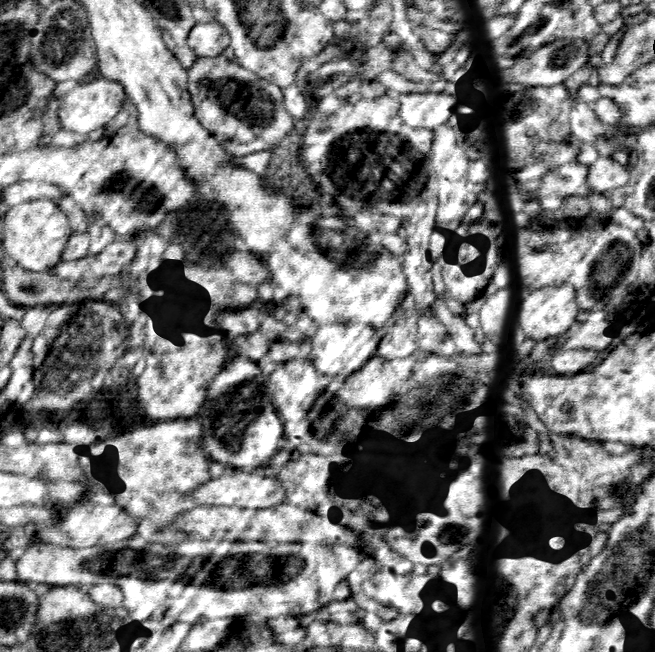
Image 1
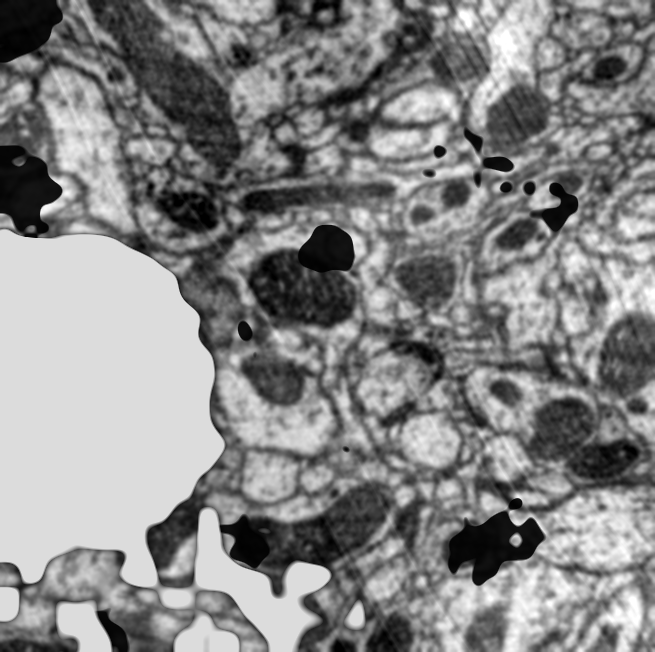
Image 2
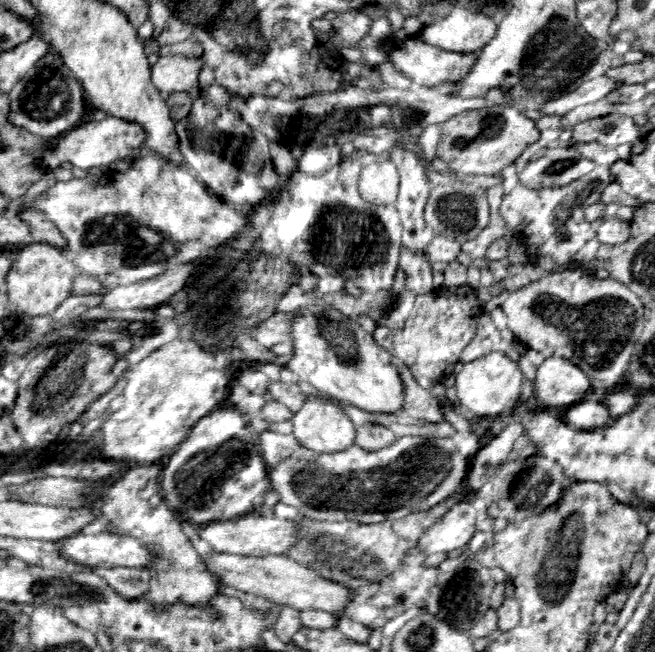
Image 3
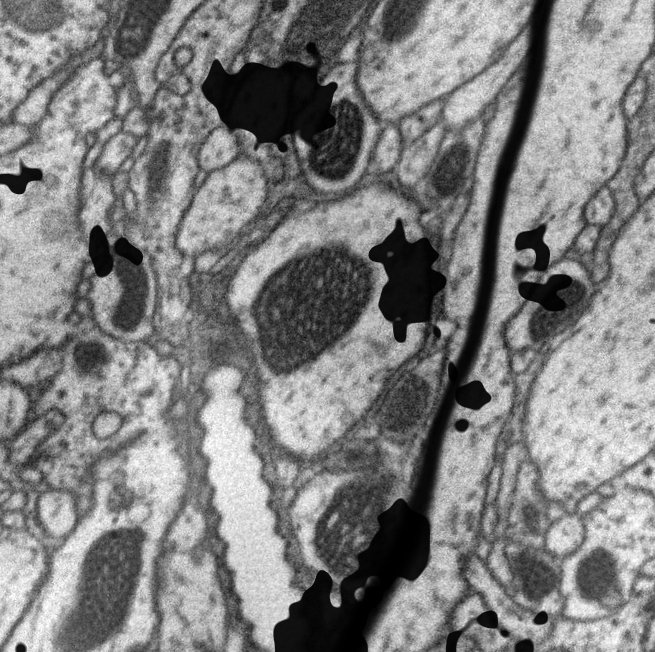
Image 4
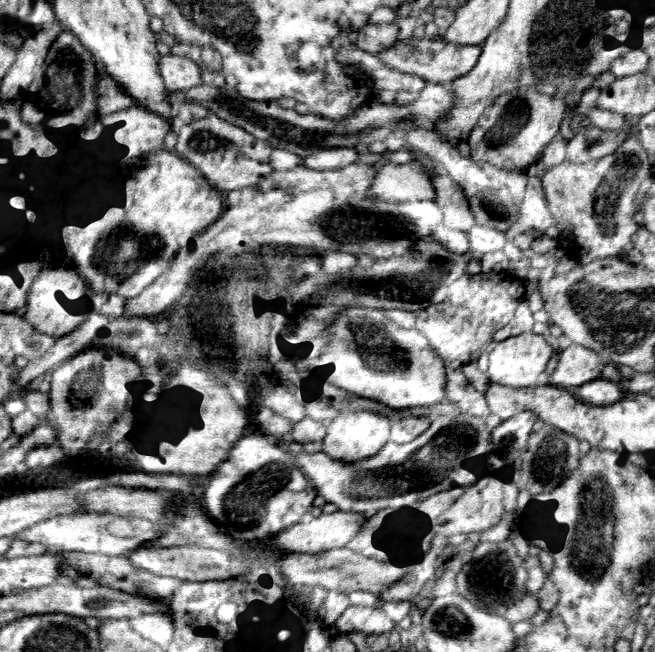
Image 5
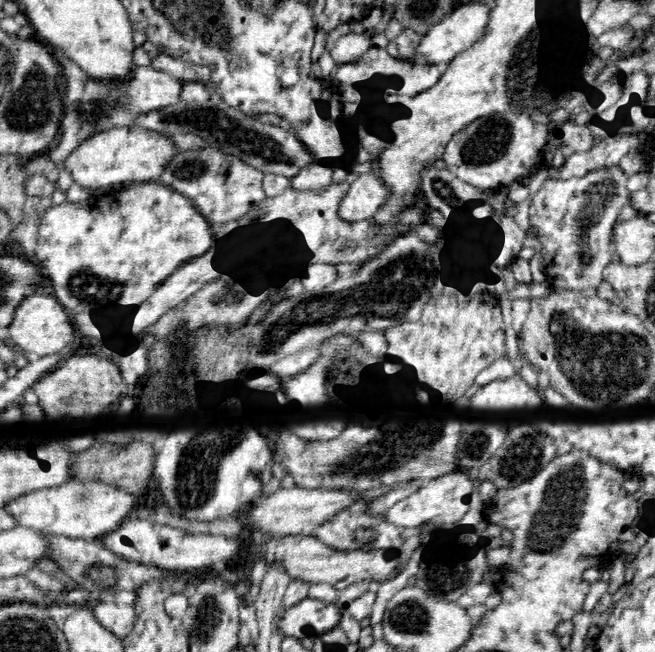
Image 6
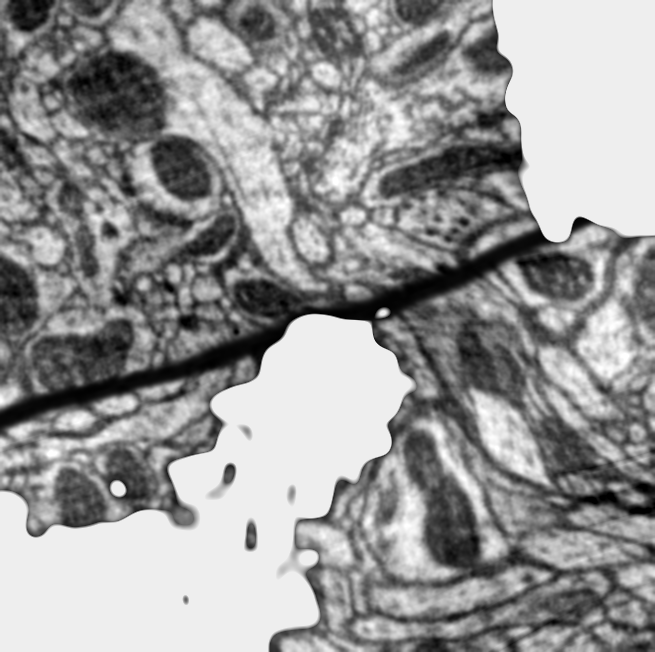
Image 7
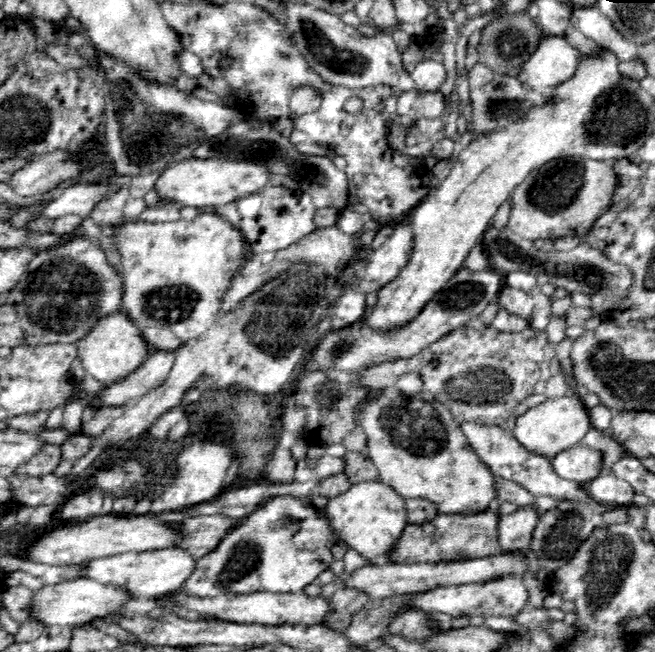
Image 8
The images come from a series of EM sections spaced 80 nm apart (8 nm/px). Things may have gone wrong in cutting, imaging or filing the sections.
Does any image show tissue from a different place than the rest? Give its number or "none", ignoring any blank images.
4

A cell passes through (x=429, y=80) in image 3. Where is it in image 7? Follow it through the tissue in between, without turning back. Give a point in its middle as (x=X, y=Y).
(x=306, y=97)

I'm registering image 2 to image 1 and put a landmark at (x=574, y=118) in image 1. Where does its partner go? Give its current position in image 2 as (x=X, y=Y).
(x=556, y=248)

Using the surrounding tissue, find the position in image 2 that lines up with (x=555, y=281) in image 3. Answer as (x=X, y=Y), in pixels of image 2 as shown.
(x=519, y=367)

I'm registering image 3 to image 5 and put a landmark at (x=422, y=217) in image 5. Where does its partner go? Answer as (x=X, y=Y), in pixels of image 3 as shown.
(x=388, y=228)

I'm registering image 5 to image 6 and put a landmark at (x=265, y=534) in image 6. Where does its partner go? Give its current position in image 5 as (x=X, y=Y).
(x=309, y=549)

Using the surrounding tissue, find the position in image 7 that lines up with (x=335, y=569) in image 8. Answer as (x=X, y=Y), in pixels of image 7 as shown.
(x=350, y=535)

